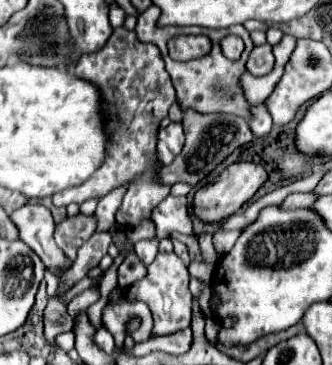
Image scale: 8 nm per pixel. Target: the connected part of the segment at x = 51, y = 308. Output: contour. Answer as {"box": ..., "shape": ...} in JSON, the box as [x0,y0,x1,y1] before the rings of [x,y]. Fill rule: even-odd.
{"box":[44,299,74,345],"shape":[[[50,299],[46,309],[44,309],[44,333],[46,339],[54,345],[54,337],[62,331],[70,331],[74,327],[74,321],[70,319],[70,315],[66,313],[66,305]]]}

